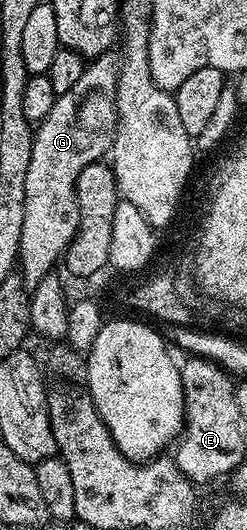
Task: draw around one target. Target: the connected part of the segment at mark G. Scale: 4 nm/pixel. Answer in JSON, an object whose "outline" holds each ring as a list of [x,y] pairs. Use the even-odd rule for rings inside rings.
{"outline":[[[114,52],[90,60],[75,90],[58,94],[55,106],[47,115],[47,119],[38,124],[33,145],[31,164],[27,171],[27,183],[24,185],[25,209],[23,232],[20,235],[20,251],[18,253],[19,276],[26,290],[32,291],[40,281],[47,277],[55,261],[60,260],[62,253],[68,248],[78,227],[77,181],[79,172],[90,163],[102,160],[112,148],[113,136],[117,130],[116,87],[119,59]]]}

